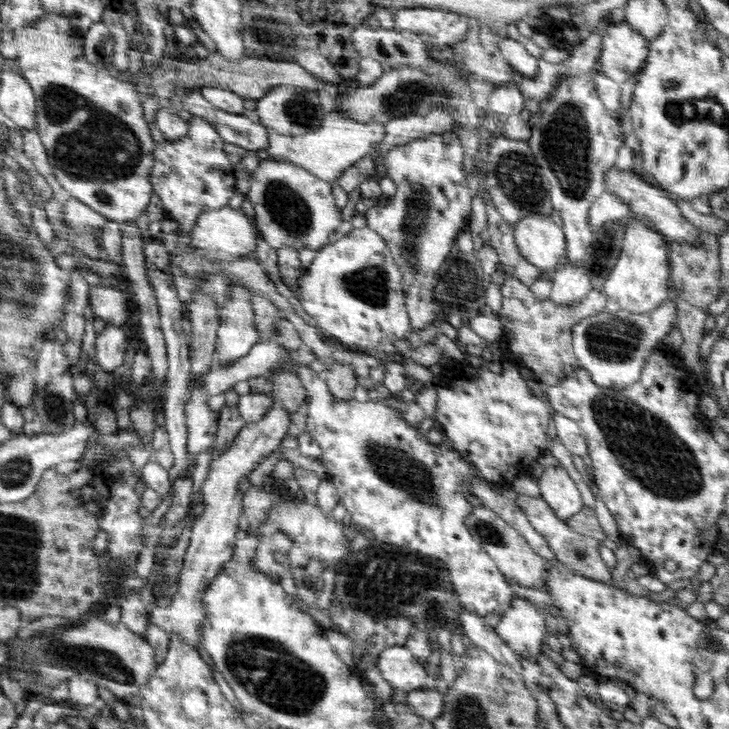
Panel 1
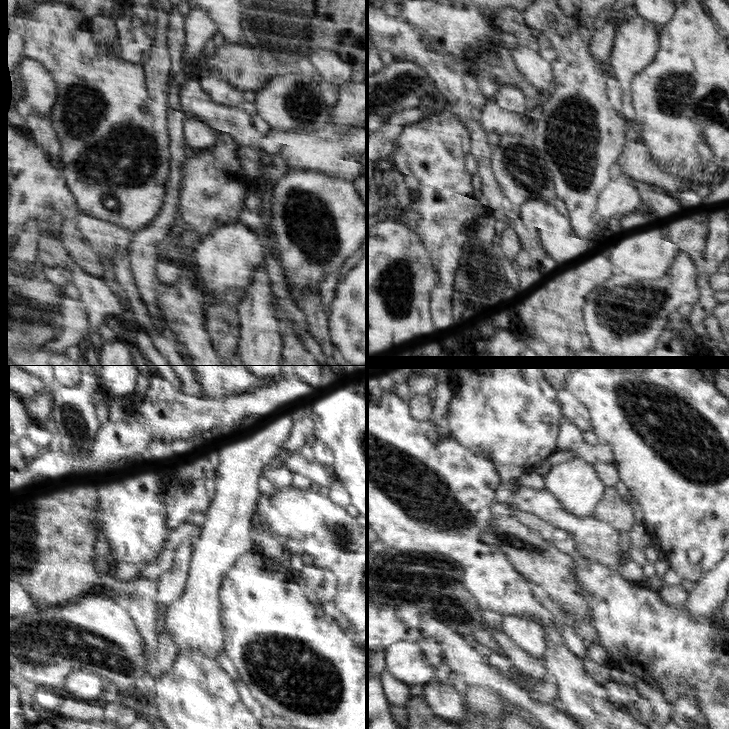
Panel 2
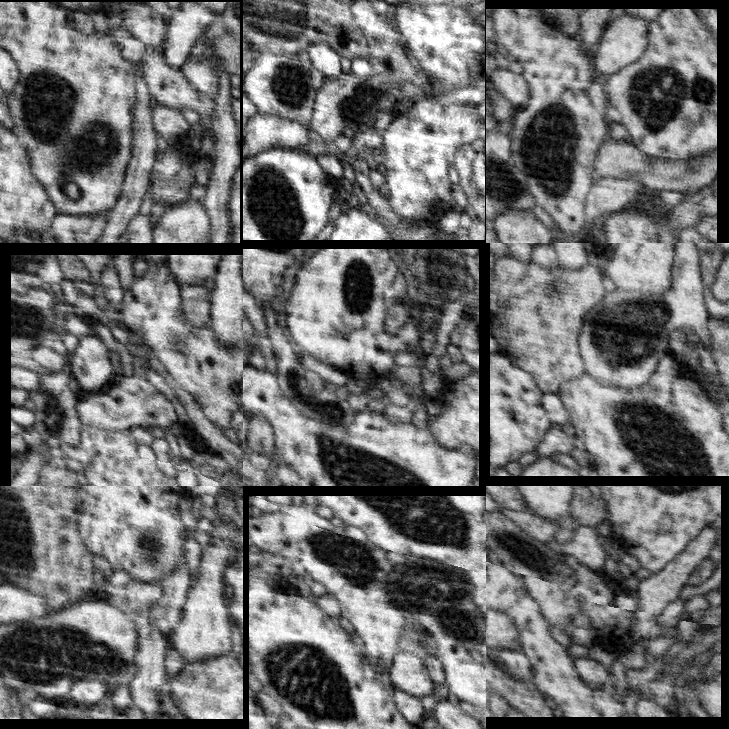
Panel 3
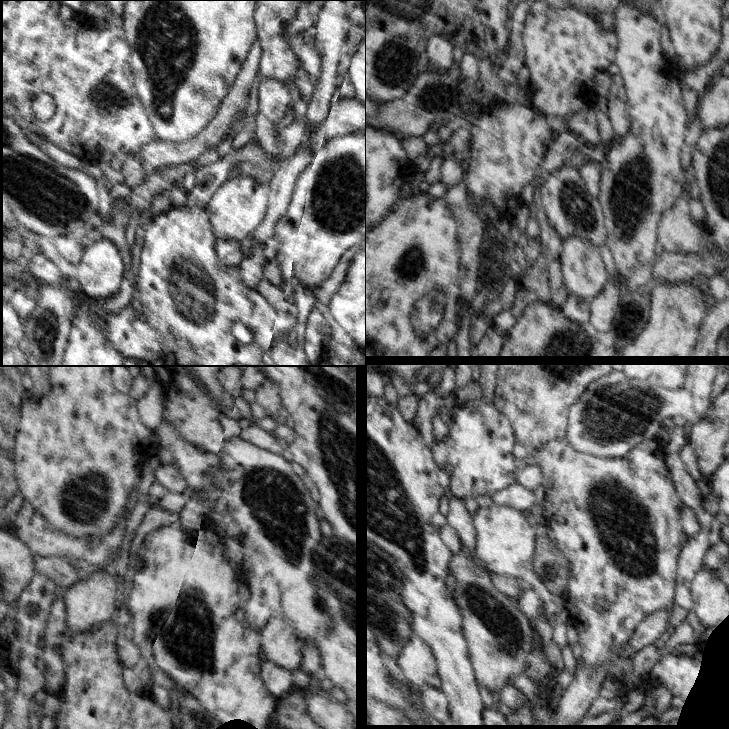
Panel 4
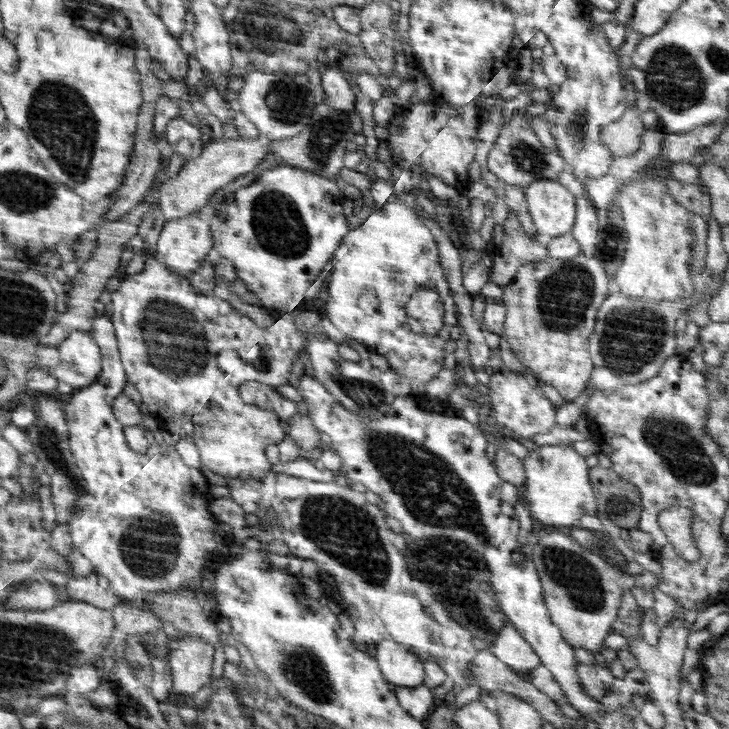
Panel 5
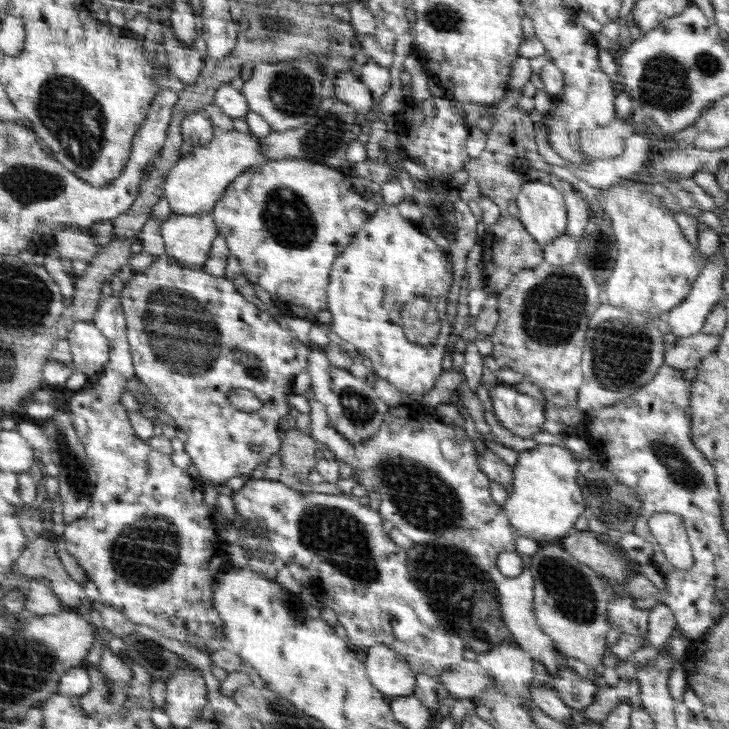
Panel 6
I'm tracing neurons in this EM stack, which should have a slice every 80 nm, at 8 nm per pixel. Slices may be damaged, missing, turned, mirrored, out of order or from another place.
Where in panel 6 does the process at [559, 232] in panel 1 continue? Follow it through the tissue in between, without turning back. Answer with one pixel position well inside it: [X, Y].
[541, 207]

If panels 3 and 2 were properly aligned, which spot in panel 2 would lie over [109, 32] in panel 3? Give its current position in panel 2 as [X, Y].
[126, 36]

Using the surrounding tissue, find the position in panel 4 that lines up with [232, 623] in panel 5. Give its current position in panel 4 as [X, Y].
[135, 590]

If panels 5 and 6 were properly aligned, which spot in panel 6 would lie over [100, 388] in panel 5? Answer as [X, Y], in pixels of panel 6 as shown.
[108, 380]

